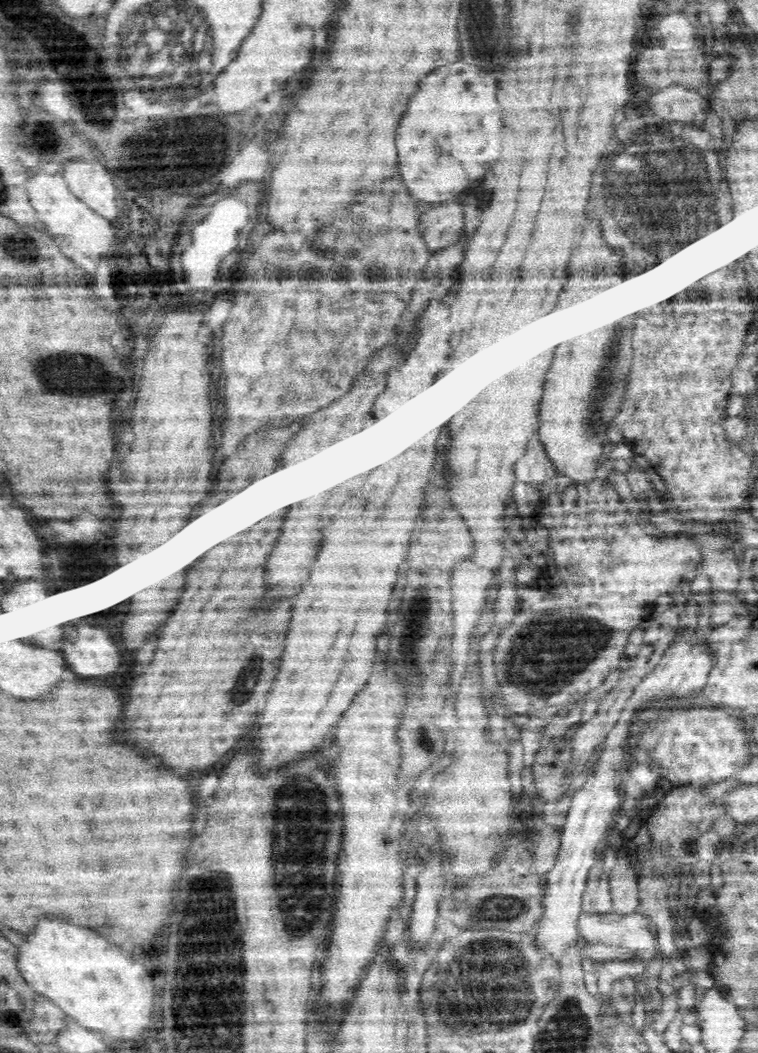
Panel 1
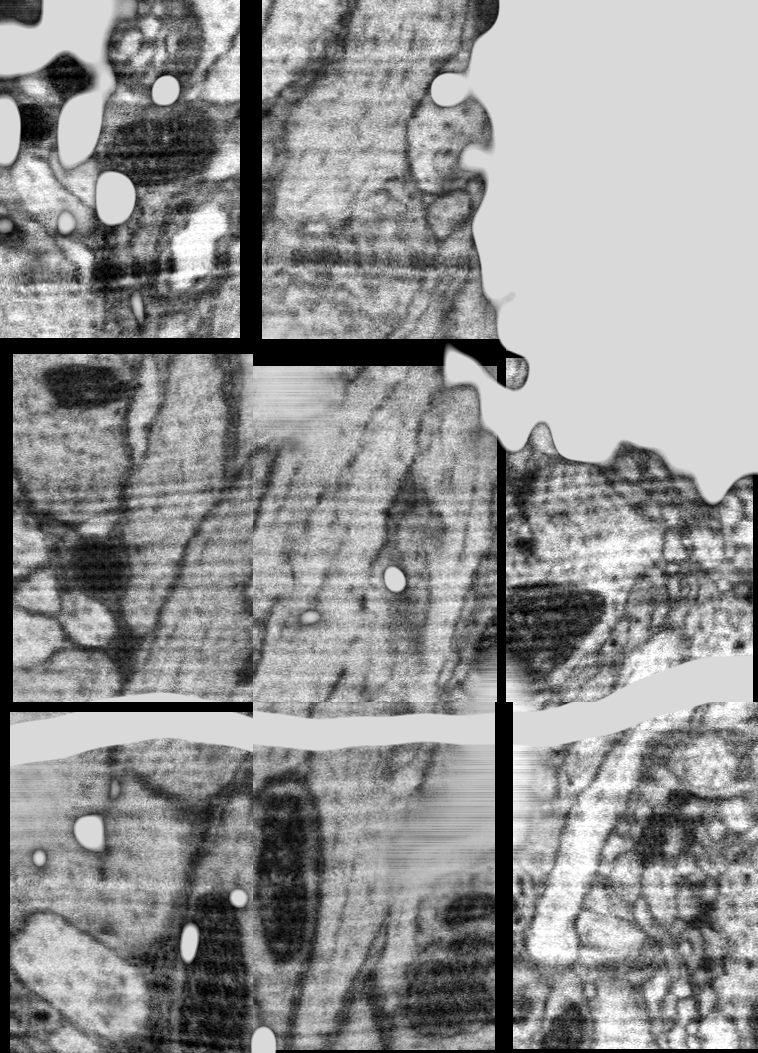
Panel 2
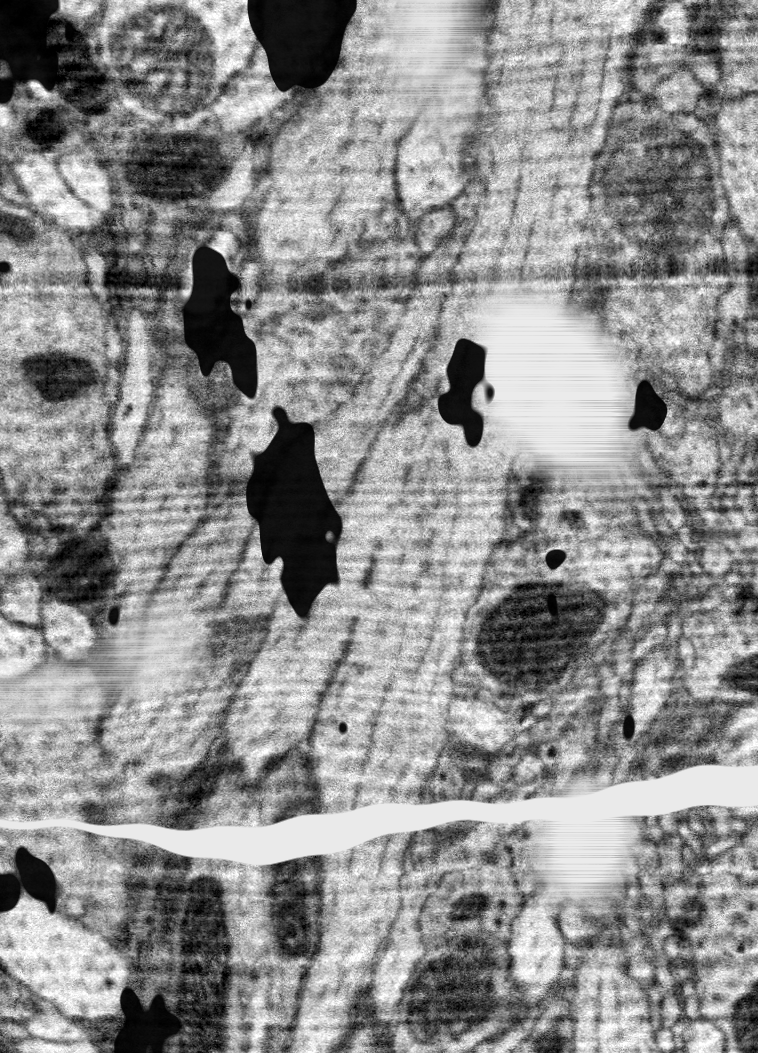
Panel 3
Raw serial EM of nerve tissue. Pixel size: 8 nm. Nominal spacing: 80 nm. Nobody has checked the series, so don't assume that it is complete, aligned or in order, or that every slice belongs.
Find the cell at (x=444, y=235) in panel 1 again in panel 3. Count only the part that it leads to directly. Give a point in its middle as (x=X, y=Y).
(x=433, y=227)

